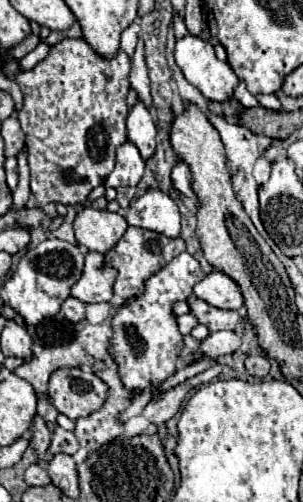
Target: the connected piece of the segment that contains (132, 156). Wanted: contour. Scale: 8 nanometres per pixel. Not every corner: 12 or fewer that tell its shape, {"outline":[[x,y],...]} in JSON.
{"outline":[[134,144],[116,152],[116,166],[106,186],[136,186],[144,160]]}

